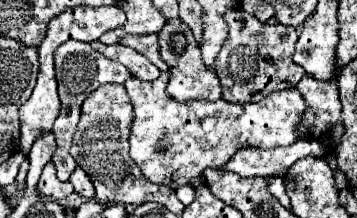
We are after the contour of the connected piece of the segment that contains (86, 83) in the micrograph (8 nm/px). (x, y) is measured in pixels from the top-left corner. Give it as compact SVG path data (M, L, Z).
M68 40L64 42L56 54L56 80L58 80L58 94L60 94L60 100L62 100L62 112L60 116L56 118L54 122L54 128L52 128L52 134L56 136L56 152L52 156L52 162L56 166L56 172L58 172L58 178L60 180L68 180L70 174L74 172L76 168L76 162L74 158L70 156L70 142L72 142L72 136L74 136L74 130L78 126L78 118L80 118L80 106L82 102L86 100L86 96L96 90L98 86L106 84L106 82L112 82L112 84L124 84L128 78L130 78L130 72L120 64L120 62L112 62L108 60L106 56L102 56L100 52L96 52L90 44L86 42L76 42L76 40Z

